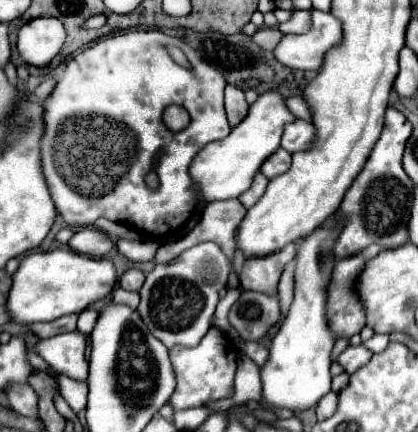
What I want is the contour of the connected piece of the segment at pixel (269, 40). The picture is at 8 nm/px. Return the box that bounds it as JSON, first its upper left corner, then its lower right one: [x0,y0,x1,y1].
[252,28,284,50]

